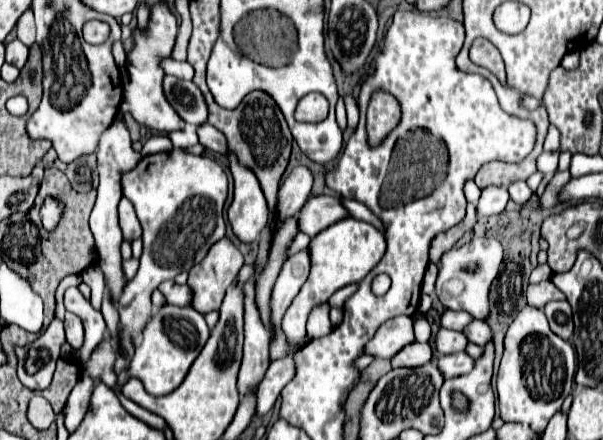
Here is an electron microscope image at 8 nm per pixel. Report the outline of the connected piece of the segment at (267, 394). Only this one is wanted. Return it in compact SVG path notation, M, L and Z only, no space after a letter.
M285 357L283 361L275 361L275 365L269 365L263 381L259 383L257 391L257 415L265 415L275 405L283 385L295 375L295 369L291 365L291 357Z

